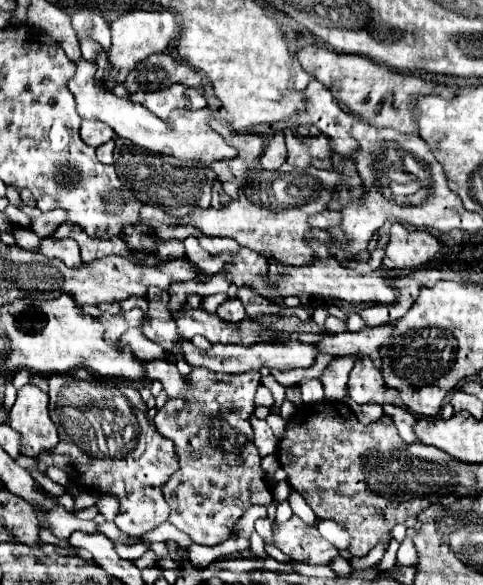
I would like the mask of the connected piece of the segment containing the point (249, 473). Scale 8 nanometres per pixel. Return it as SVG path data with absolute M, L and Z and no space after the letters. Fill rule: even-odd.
M192 388L180 398L170 398L154 416L154 424L158 432L170 438L176 444L176 452L180 458L180 468L174 476L162 486L164 500L170 506L168 522L178 530L186 532L194 544L222 544L232 536L234 522L246 512L252 504L270 504L272 492L268 492L266 474L260 468L260 454L254 446L250 412L254 412L254 392L224 392L224 398L210 398L208 392L200 388ZM224 444L230 444L232 452L224 450Z

